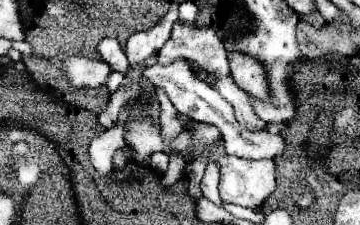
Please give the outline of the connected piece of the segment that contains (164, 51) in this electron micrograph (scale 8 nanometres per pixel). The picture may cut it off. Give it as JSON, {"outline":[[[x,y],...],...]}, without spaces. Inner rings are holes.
{"outline":[[[175,22],[173,30],[171,30],[171,38],[165,42],[165,46],[159,50],[159,64],[171,64],[177,58],[185,58],[191,60],[195,64],[199,64],[203,70],[207,70],[209,74],[215,76],[215,90],[233,104],[235,108],[235,116],[237,122],[241,126],[245,126],[247,130],[267,130],[267,124],[253,112],[253,106],[249,102],[249,96],[243,94],[243,90],[239,90],[229,76],[229,62],[227,62],[227,52],[223,48],[223,42],[219,38],[219,34],[213,28],[199,28],[199,26],[189,26],[185,22]]]}

